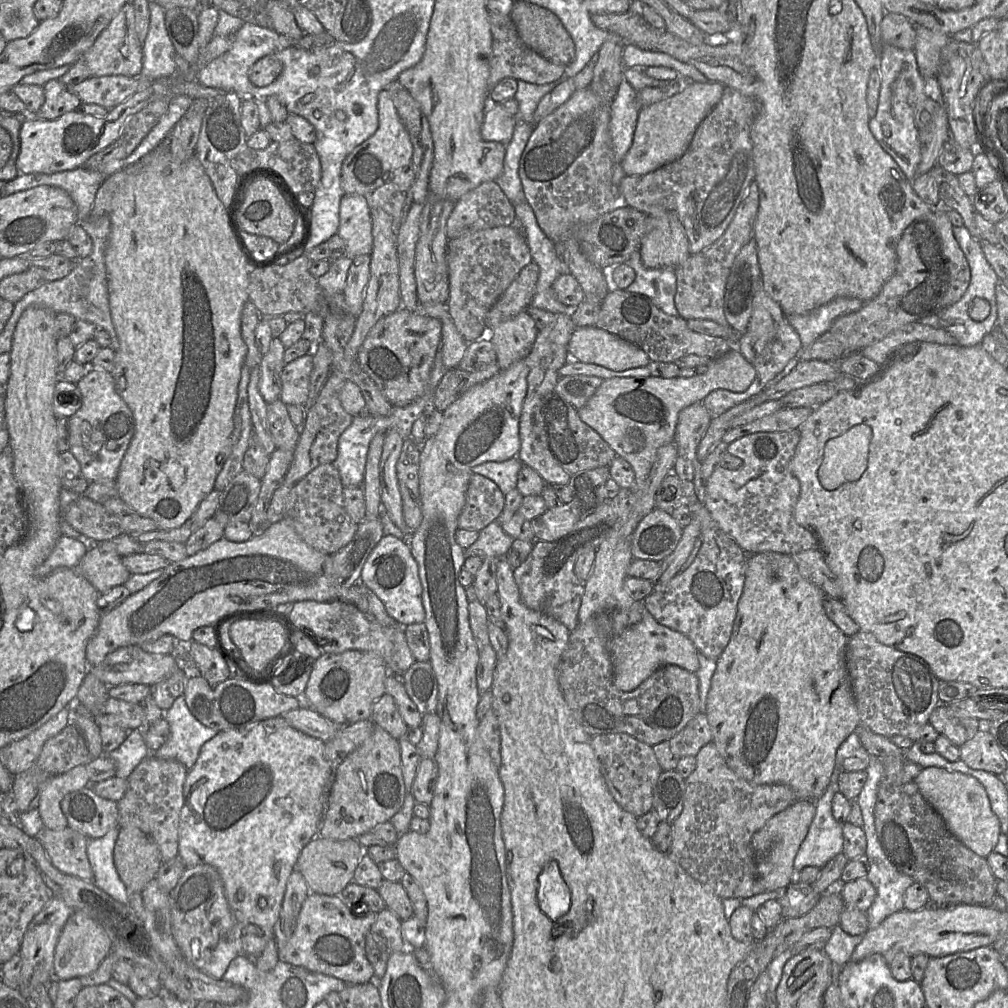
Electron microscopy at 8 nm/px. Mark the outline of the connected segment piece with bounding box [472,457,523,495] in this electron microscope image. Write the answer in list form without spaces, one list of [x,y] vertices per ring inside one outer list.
[[[517,458],[502,462],[485,462],[472,468],[472,472],[495,482],[503,494],[517,488],[517,478],[523,463]]]

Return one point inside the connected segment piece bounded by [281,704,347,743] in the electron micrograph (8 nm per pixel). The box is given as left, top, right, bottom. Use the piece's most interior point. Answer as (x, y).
(305, 719)

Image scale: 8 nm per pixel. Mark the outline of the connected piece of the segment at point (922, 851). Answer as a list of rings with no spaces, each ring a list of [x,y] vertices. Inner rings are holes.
[[[905,756],[880,759],[883,775],[874,807],[874,825],[882,850],[902,874],[923,885],[930,902],[939,907],[985,905],[997,895],[998,880],[986,858],[960,842],[947,828],[940,814],[924,799],[913,780],[905,781]]]

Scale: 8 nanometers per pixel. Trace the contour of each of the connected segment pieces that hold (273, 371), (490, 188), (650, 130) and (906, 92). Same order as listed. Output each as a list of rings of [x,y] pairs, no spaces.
[[[272,338],[268,352],[260,364],[259,390],[267,404],[279,399],[281,373],[286,365],[283,361],[286,348],[280,338]]]
[[[483,182],[457,201],[447,222],[447,237],[450,240],[479,230],[511,226],[515,218],[514,204],[497,182]]]
[[[714,81],[687,82],[679,93],[642,107],[638,112],[632,145],[619,163],[625,176],[648,174],[680,159],[687,151],[699,124],[720,101],[724,88],[723,84]]]
[[[884,45],[875,69],[880,71],[881,87],[875,117],[869,120],[869,129],[881,147],[895,160],[909,181],[916,177],[916,170],[921,160],[919,131],[915,124],[916,105],[926,98],[926,81],[920,74],[914,49],[905,50],[892,45]]]

